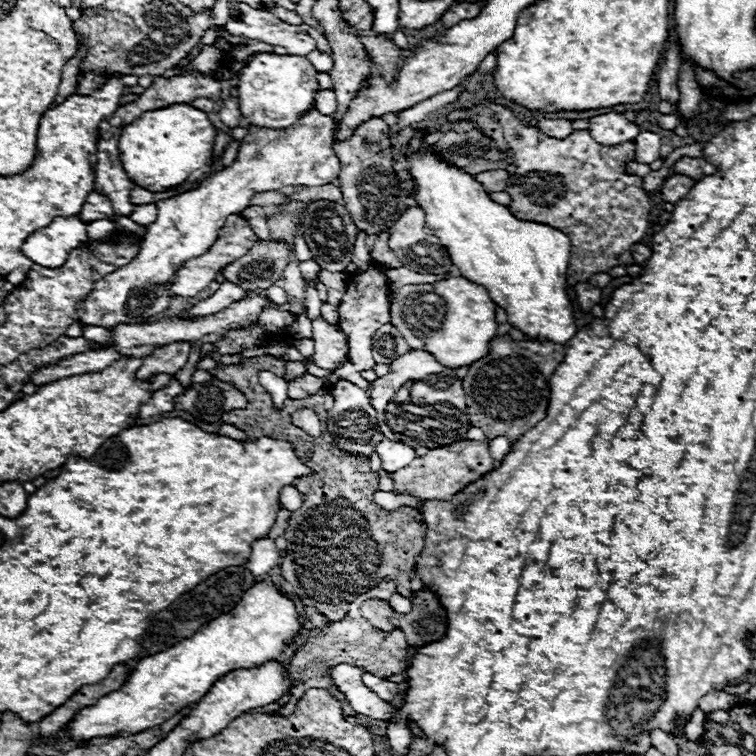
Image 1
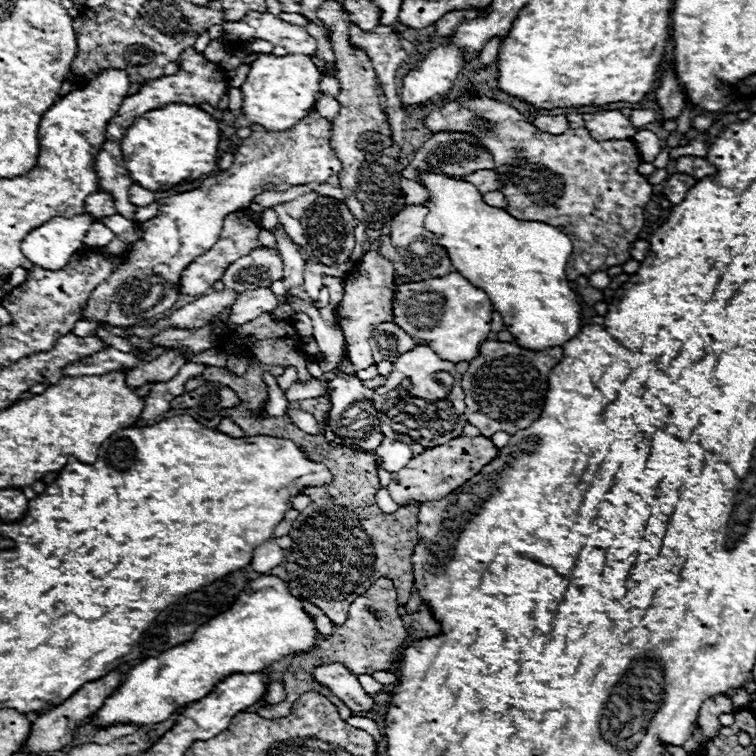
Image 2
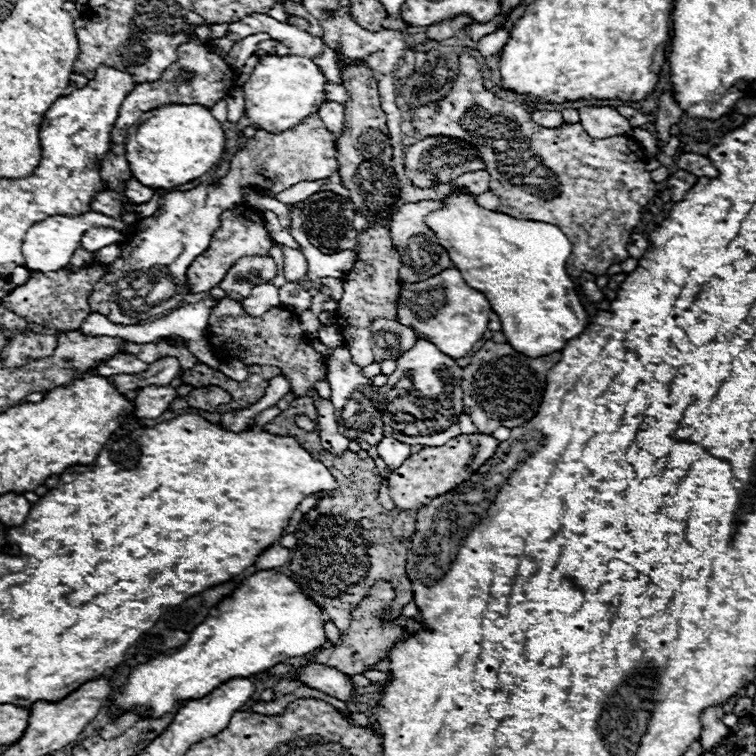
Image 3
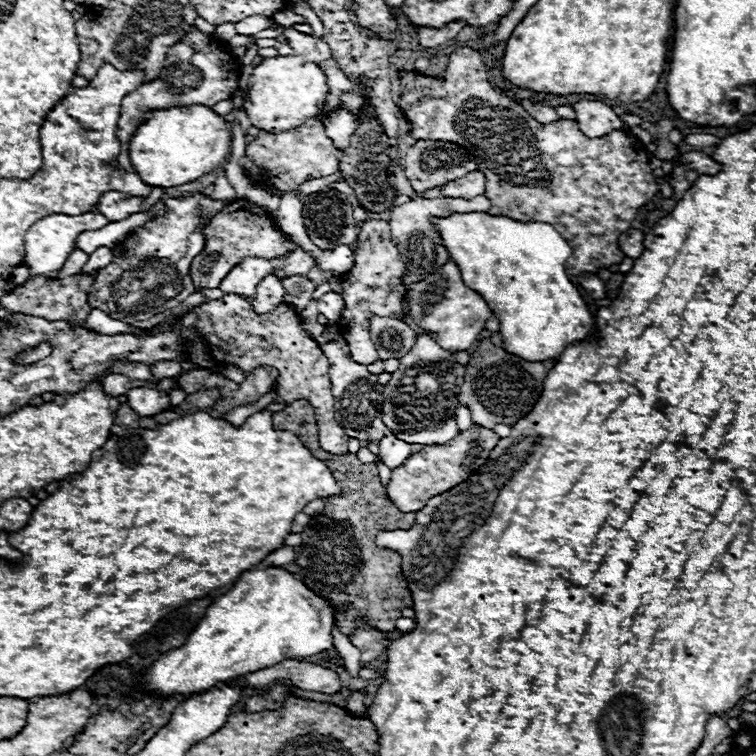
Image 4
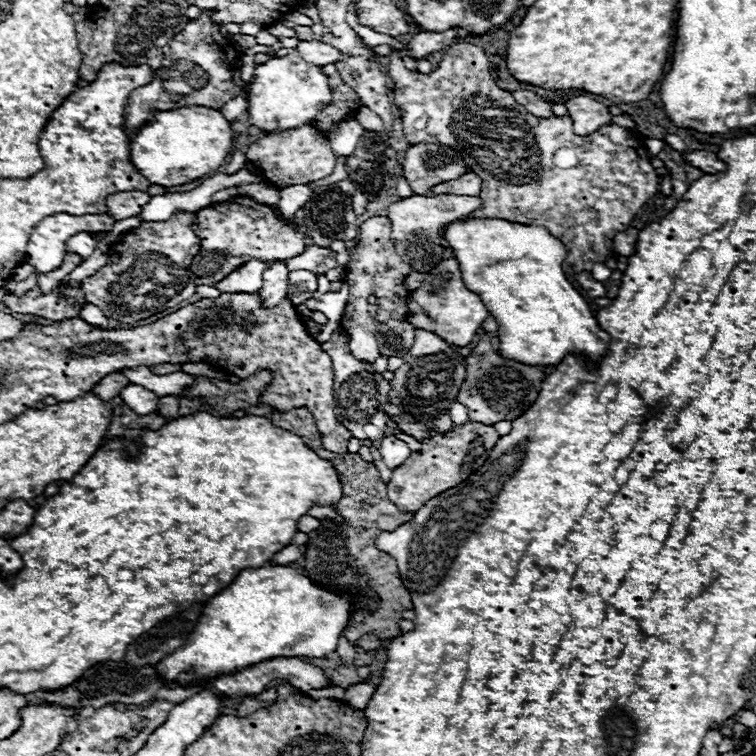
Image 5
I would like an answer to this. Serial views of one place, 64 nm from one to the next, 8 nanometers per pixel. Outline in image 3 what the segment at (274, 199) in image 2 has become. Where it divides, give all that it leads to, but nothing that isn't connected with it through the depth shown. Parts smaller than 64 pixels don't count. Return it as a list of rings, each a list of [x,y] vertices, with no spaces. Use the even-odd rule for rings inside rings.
[[[306,180],[306,182],[300,182],[284,192],[278,192],[278,194],[272,194],[276,200],[284,202],[284,204],[292,204],[292,202],[302,202],[306,200],[308,196],[312,196],[314,192],[318,192],[322,188],[322,184],[326,184],[328,180]]]

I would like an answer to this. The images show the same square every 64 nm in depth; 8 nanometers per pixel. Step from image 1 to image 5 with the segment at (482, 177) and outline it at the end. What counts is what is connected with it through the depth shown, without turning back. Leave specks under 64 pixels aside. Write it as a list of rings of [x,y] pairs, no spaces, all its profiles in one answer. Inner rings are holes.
[[[472,172],[432,186],[434,194],[458,194],[458,196],[478,196],[480,194],[480,178]]]

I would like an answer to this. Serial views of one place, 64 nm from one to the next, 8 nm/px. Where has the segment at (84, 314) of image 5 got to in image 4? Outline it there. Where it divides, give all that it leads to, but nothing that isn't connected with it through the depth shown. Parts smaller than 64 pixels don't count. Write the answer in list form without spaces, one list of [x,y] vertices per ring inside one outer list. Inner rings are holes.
[[[92,308],[90,314],[86,316],[86,328],[100,332],[100,334],[122,334],[122,332],[138,332],[138,328],[132,328],[130,324],[124,324],[120,320],[110,318],[108,314],[104,314],[98,308]]]

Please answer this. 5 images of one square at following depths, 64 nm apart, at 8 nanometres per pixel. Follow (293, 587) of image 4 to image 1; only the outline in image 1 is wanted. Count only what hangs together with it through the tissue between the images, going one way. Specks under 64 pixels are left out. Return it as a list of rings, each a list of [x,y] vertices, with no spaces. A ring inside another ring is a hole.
[[[256,582],[232,612],[218,616],[218,620],[210,620],[210,624],[206,624],[206,628],[198,628],[190,640],[182,640],[182,644],[176,644],[158,656],[140,660],[126,684],[118,692],[98,700],[94,708],[84,708],[78,712],[78,716],[68,726],[68,732],[72,738],[90,740],[96,736],[118,734],[122,730],[136,734],[158,726],[184,706],[206,696],[214,682],[224,674],[238,668],[258,668],[268,660],[278,660],[284,646],[296,634],[302,634],[302,630],[304,626],[294,602],[286,598],[274,582]]]

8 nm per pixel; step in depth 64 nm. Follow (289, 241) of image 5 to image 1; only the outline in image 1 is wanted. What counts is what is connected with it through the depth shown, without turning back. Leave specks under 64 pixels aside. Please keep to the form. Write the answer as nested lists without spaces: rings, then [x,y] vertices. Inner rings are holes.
[[[234,214],[234,216],[228,216],[226,218],[226,224],[222,228],[222,232],[218,234],[218,240],[214,242],[214,248],[210,248],[206,254],[198,256],[198,260],[190,260],[186,262],[174,276],[172,284],[170,284],[170,290],[178,296],[196,296],[198,292],[202,292],[204,288],[208,288],[208,284],[216,278],[216,274],[220,274],[224,270],[224,266],[232,264],[234,260],[238,260],[240,256],[244,256],[254,244],[258,242],[258,236],[254,234],[254,230],[250,228],[248,220],[242,218],[240,214]]]

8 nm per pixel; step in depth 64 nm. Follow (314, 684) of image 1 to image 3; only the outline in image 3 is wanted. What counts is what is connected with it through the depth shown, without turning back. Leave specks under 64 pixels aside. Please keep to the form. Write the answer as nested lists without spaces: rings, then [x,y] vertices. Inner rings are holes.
[[[378,582],[372,588],[370,596],[358,608],[354,608],[352,620],[350,620],[350,630],[342,632],[342,642],[340,644],[328,644],[326,648],[320,648],[314,654],[312,662],[328,664],[328,666],[334,666],[340,670],[370,670],[376,662],[380,662],[388,654],[388,650],[400,640],[400,636],[404,636],[404,630],[396,622],[394,622],[394,626],[392,624],[386,624],[386,626],[380,624],[380,608],[390,604],[392,598],[394,598],[392,586],[388,582]],[[368,626],[378,626],[378,628],[368,628]],[[296,678],[294,680],[280,680],[276,686],[274,686],[274,700],[272,702],[262,702],[262,700],[256,700],[250,710],[252,712],[258,712],[258,714],[280,714],[292,700],[296,698],[318,698],[328,704],[332,704],[334,708],[338,708],[340,712],[348,714],[348,704],[338,700],[338,698],[332,697],[324,692],[318,692],[314,688],[306,688],[304,684],[300,684]]]

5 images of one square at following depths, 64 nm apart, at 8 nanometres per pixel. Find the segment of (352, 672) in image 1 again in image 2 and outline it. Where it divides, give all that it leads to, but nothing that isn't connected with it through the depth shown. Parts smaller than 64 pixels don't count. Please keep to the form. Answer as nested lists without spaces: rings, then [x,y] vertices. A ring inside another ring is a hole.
[[[342,664],[318,666],[312,670],[312,676],[318,684],[326,686],[332,694],[342,698],[342,702],[354,712],[366,712],[374,708],[374,700],[362,690],[356,676],[348,672]]]

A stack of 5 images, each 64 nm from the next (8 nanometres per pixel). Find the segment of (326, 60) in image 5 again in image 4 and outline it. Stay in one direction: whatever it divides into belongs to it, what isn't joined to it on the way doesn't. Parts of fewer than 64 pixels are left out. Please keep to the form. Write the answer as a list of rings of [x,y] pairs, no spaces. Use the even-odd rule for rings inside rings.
[[[288,28],[286,38],[288,38],[288,44],[294,48],[294,54],[300,54],[310,62],[318,64],[318,62],[324,62],[324,60],[334,56],[334,52],[330,50],[330,46],[324,40],[312,38],[312,36],[302,34],[302,32],[294,30],[294,28]]]

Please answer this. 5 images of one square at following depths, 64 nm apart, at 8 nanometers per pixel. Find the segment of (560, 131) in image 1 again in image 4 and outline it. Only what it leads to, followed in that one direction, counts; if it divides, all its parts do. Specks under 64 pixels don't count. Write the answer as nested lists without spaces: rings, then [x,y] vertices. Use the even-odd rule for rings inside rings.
[[[530,98],[520,100],[520,104],[526,108],[526,112],[530,112],[530,116],[534,116],[534,118],[536,118],[538,122],[542,122],[542,124],[548,124],[548,122],[554,122],[554,120],[560,118],[560,116],[554,112],[554,108],[542,106],[542,104],[538,104],[538,102],[532,102]]]

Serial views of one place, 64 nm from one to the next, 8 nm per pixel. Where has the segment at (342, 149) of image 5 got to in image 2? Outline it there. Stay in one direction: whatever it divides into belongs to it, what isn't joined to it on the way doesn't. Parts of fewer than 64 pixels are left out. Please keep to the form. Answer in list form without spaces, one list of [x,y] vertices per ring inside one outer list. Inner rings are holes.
[[[322,96],[322,100],[318,100],[316,112],[318,112],[320,116],[324,116],[328,122],[334,120],[334,116],[338,114],[338,110],[340,110],[338,100],[334,100],[334,98],[330,98],[330,96]]]

